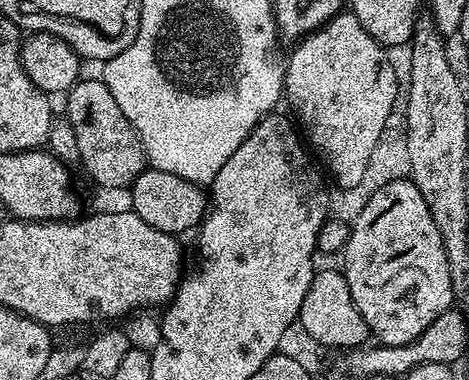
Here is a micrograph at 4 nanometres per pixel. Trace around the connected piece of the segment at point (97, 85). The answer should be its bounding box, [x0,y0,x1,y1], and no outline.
[66,77,149,188]

